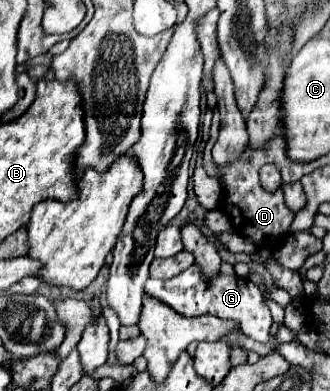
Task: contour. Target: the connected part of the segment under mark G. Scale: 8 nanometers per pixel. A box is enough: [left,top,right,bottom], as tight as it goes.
[146,265,276,343]

